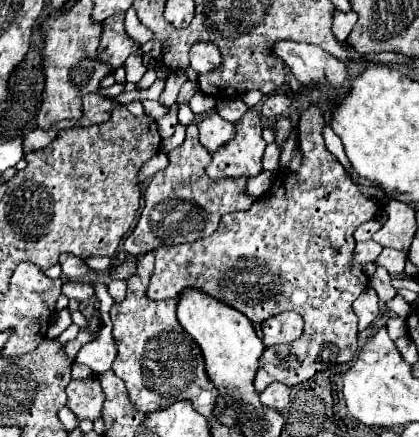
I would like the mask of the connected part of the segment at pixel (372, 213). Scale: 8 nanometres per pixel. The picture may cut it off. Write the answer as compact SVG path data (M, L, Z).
M310 105L306 111L302 111L300 115L300 149L304 153L304 161L302 161L302 167L296 171L296 173L286 173L286 171L280 171L274 179L274 185L270 187L270 191L266 195L262 195L256 205L250 209L250 211L240 211L240 213L228 213L220 219L220 227L218 231L212 233L212 237L204 239L204 241L194 241L194 243L184 243L184 245L172 245L172 247L160 247L156 251L156 267L154 267L154 273L152 273L152 279L150 279L150 285L148 285L148 299L152 301L160 301L160 299L178 299L178 295L186 289L186 287L198 287L202 291L206 291L208 295L216 297L216 299L222 299L224 303L232 305L234 309L242 311L253 323L262 323L269 317L281 313L284 310L290 309L290 311L298 311L306 325L304 325L304 331L306 331L306 349L296 349L292 351L292 347L288 345L274 345L274 347L268 347L262 357L260 357L260 369L256 373L256 379L254 379L254 387L256 387L256 393L262 393L264 389L262 387L268 387L266 383L274 383L274 381L280 381L288 387L294 387L302 381L308 381L312 379L316 373L320 371L326 371L328 367L336 365L336 363L348 363L354 359L356 355L356 347L358 347L358 317L352 309L352 303L354 299L368 287L368 277L364 275L362 267L354 261L352 257L352 251L354 251L354 231L364 223L364 221L370 221L374 219L378 213L380 213L380 205L374 201L374 199L366 199L358 187L350 181L350 177L346 175L344 167L340 165L340 161L326 149L326 143L324 143L324 137L322 137L322 129L326 127L326 121L324 121L324 115L320 111L318 105Z

